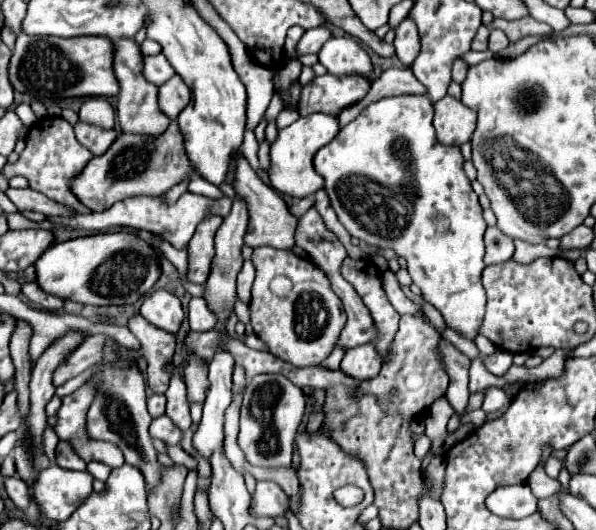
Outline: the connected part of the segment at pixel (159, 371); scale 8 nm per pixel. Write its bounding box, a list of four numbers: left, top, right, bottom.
[127,314,175,394]

